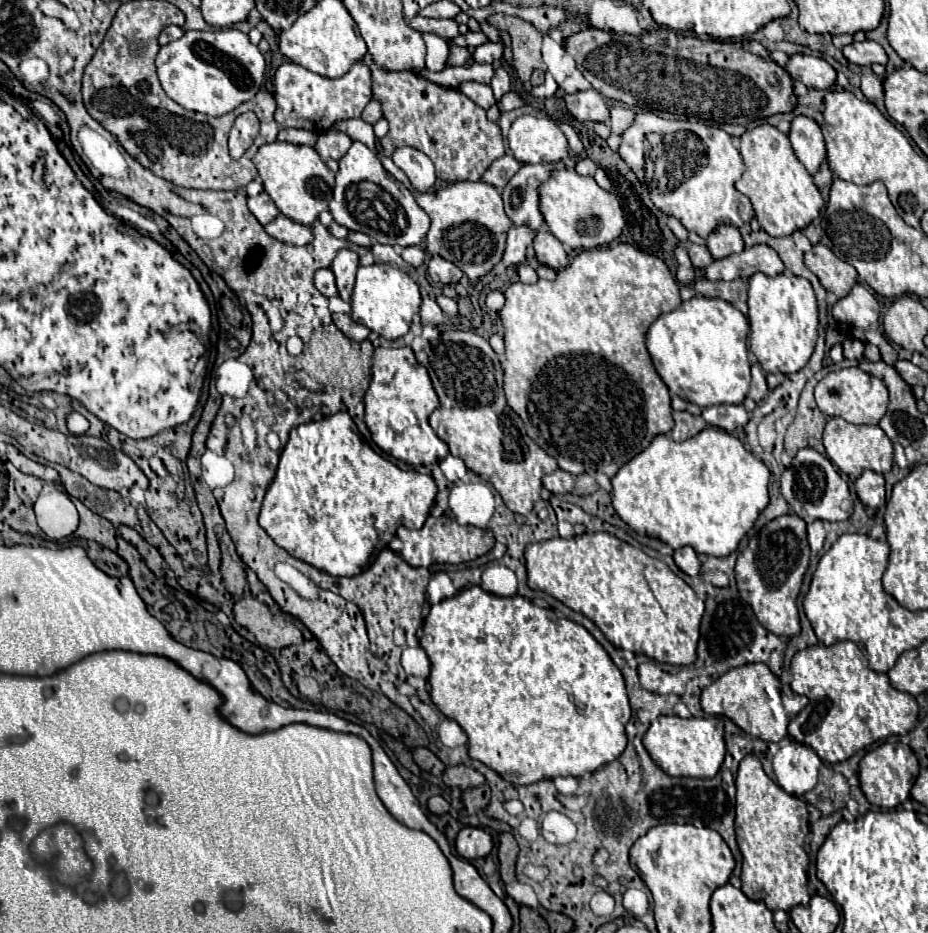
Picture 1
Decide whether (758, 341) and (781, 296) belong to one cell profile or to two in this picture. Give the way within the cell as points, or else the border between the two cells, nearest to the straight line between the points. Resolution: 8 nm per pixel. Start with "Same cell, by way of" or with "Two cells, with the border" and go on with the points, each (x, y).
Same cell, by way of (774, 318)

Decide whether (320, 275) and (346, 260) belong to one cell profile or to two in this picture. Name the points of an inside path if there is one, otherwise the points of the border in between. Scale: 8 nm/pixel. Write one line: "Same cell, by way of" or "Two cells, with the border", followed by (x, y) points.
Two cells, with the border (330, 267), (336, 278), (338, 295)

